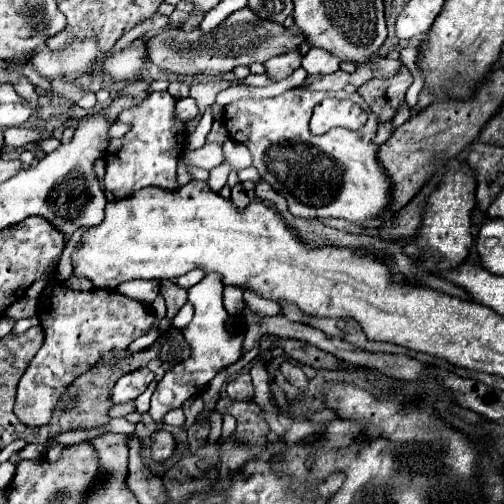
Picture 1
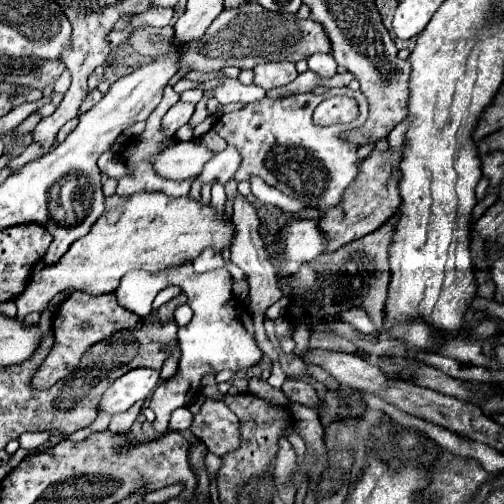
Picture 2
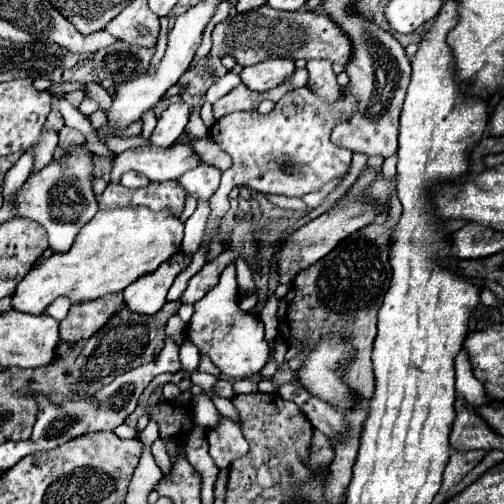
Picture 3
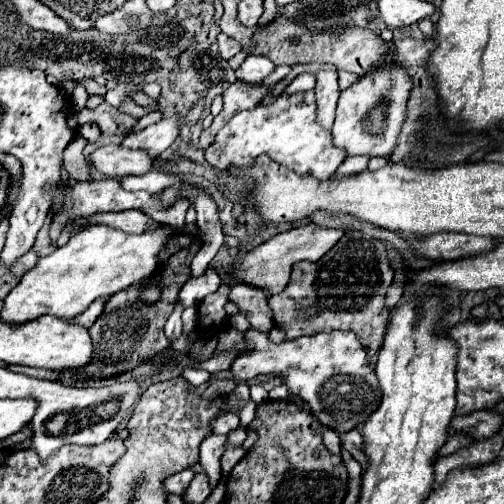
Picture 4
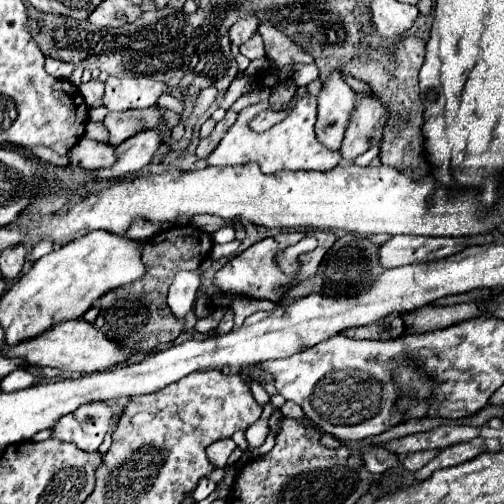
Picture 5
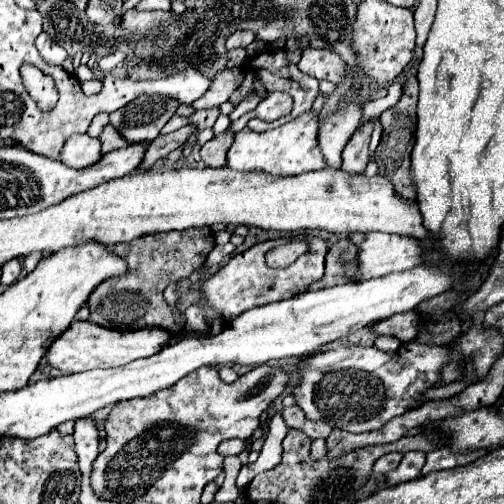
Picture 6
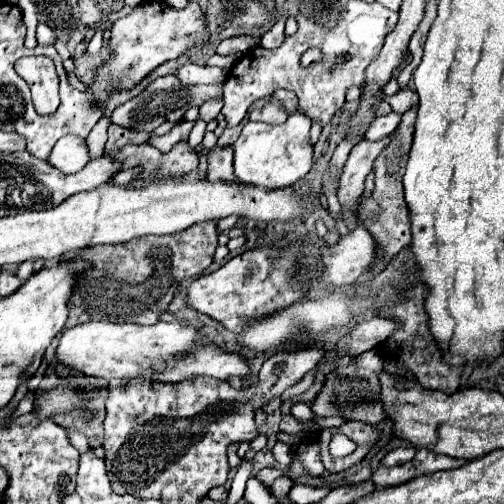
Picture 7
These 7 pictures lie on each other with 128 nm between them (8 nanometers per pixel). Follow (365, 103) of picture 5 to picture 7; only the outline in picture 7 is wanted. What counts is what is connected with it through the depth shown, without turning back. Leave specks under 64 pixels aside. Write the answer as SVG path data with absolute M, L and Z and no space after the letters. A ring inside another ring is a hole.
M391 135L378 142L362 140L350 152L350 158L344 166L344 172L340 178L340 188L338 188L338 200L340 200L342 212L344 212L342 220L346 222L346 226L350 230L354 230L360 224L358 206L360 206L360 194L364 192L364 180L370 174L374 160L382 154L386 144L390 142Z

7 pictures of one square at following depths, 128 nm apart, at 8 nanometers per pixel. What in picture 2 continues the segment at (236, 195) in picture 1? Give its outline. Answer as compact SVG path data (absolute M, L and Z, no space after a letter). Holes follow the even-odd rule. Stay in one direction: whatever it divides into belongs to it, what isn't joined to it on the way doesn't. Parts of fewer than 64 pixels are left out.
M236 196L234 200L234 216L232 216L232 224L234 224L234 240L230 244L230 260L236 262L236 266L240 266L244 270L244 274L250 278L250 312L253 314L254 335L258 347L267 355L272 362L280 364L280 349L275 349L267 337L264 329L264 312L266 308L270 308L274 302L278 302L282 298L282 292L278 290L276 284L276 270L272 268L272 264L268 262L268 250L266 250L266 242L262 240L258 228L260 228L260 218L256 208L244 198L244 196Z

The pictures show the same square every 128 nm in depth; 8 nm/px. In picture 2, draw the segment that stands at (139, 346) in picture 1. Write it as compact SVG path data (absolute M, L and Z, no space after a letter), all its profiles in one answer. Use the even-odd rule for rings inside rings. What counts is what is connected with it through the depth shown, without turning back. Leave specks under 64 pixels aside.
M170 286L170 288L164 288L164 290L162 290L162 292L156 296L156 300L154 300L154 310L158 310L162 304L170 302L172 298L176 298L180 292L182 292L182 288L178 288L178 286Z

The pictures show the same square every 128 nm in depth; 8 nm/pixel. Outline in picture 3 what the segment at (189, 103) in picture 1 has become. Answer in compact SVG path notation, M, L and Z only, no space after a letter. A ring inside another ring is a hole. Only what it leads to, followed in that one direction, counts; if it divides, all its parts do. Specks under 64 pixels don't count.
M176 102L170 104L158 118L158 124L154 128L154 132L150 134L148 142L160 148L168 148L172 146L182 134L184 128L188 124L188 116L190 116L190 108L184 102Z

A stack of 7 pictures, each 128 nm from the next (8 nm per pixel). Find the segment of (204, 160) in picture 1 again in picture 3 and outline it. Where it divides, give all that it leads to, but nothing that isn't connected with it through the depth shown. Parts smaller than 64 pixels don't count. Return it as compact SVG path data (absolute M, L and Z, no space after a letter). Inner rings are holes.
M174 144L170 148L142 146L126 150L112 158L112 182L120 182L120 176L128 170L136 170L148 176L152 182L176 180L186 170L198 166L198 156L188 144Z

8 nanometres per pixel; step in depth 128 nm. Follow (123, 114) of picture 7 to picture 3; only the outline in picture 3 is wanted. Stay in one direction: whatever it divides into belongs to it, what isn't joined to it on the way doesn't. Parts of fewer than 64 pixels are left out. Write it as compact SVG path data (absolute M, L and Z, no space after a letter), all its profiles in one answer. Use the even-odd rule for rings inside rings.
M86 84L86 96L92 98L92 100L96 100L98 106L100 106L100 110L104 110L104 112L108 112L110 106L112 106L110 94L100 84Z

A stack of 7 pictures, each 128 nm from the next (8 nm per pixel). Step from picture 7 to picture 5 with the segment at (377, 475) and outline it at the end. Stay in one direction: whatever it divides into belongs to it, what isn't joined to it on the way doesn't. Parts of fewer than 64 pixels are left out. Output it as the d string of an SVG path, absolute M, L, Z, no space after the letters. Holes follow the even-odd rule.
M424 450L424 452L408 454L408 456L404 456L404 460L402 460L402 470L414 474L414 472L420 470L424 464L428 464L436 454L438 454L438 450Z

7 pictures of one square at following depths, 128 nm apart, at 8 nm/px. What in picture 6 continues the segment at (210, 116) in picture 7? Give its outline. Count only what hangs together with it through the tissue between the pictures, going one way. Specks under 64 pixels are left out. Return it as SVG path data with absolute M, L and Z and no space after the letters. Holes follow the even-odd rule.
M188 124L188 126L184 126L184 128L180 128L180 130L172 132L172 134L166 134L166 136L160 134L160 136L156 136L156 140L150 142L150 146L148 146L148 150L144 154L144 160L140 162L140 166L136 168L136 172L138 170L140 172L148 170L156 160L160 160L160 158L168 156L172 150L180 148L192 134L196 134L196 126Z

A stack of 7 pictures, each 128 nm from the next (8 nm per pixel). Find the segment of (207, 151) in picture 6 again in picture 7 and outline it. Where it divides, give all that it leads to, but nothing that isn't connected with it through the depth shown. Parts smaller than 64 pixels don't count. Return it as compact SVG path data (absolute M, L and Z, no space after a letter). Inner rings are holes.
M214 148L208 152L208 180L224 180L234 182L234 170L232 170L232 148Z

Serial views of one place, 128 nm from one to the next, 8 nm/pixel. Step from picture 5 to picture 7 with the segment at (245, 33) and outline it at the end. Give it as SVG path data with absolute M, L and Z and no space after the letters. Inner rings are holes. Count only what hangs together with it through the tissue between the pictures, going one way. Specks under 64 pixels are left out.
M234 36L234 38L226 38L220 42L220 46L216 48L216 54L246 54L248 50L258 46L258 38L254 36Z

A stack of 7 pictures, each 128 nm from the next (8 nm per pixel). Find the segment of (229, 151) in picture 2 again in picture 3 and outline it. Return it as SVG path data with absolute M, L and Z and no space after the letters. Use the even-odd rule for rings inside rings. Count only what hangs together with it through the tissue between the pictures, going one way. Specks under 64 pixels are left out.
M200 164L194 170L188 170L178 178L178 184L186 190L186 194L194 196L196 200L210 200L210 196L218 190L220 186L220 176L222 172L214 166Z

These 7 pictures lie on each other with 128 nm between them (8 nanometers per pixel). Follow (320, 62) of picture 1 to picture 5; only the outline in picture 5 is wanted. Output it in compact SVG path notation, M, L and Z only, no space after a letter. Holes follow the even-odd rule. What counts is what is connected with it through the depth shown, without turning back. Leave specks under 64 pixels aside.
M340 72L332 74L332 78L324 84L318 96L318 120L316 120L316 136L326 148L340 150L344 130L350 122L354 106L356 106L356 92L342 80Z

